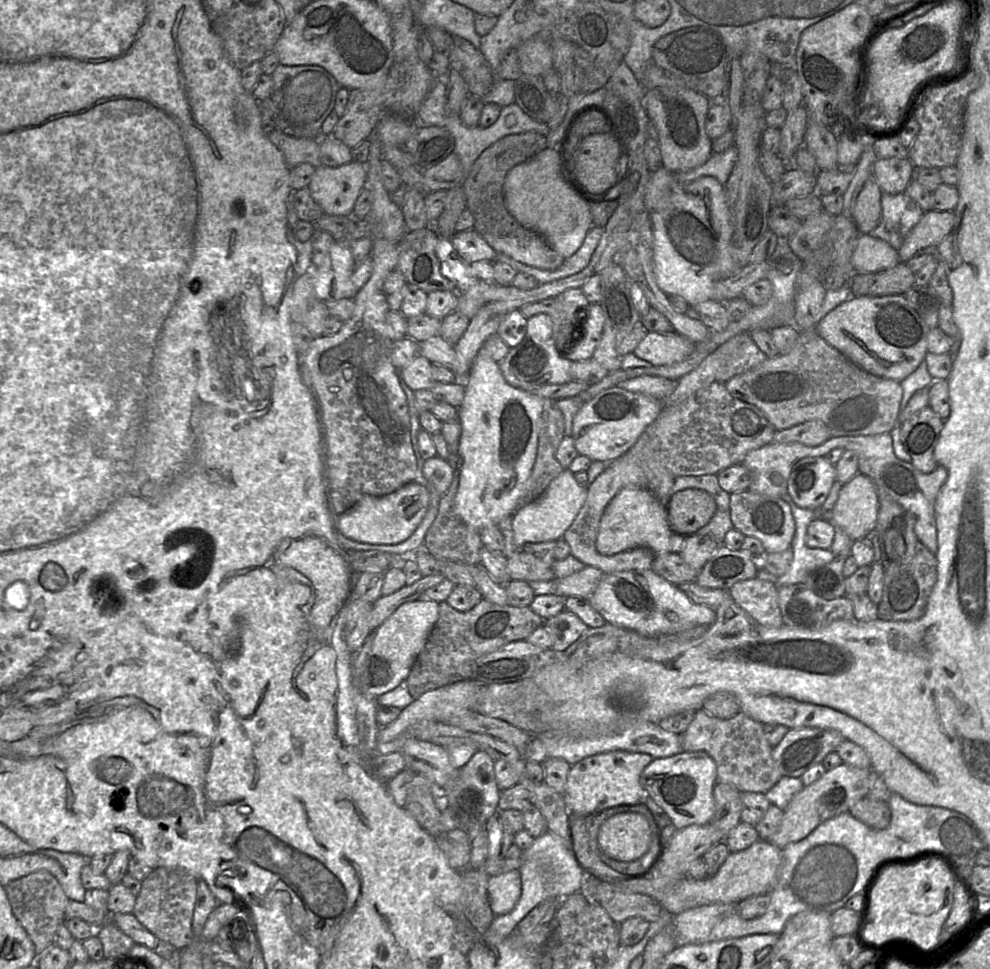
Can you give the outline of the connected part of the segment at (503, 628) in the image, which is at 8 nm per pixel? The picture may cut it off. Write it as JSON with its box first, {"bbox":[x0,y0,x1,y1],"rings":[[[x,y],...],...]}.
{"bbox":[406,598,544,700],"rings":[[[484,598],[472,609],[460,612],[447,602],[439,604],[439,618],[406,679],[414,700],[424,693],[463,680],[470,680],[476,661],[483,655],[516,641],[525,641],[544,620],[530,607],[497,605]]]}

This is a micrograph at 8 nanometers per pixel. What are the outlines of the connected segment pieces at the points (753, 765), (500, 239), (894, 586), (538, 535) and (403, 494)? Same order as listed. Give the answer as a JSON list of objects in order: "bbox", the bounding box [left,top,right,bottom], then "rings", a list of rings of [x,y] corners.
[{"bbox":[681,710,782,793],"rings":[[[704,710],[694,714],[688,728],[681,734],[683,752],[705,752],[717,766],[717,783],[733,786],[738,791],[767,793],[782,777],[767,741],[763,724],[739,713],[729,719],[718,719]]]},{"bbox":[462,132,564,271],"rings":[[[537,132],[507,135],[480,154],[466,175],[462,188],[466,197],[466,208],[474,217],[474,229],[497,253],[527,266],[553,271],[562,265],[564,258],[540,234],[525,228],[507,211],[503,196],[503,185],[509,171],[546,148],[546,137]]]},{"bbox":[873,495,937,621],"rings":[[[880,495],[873,537],[879,544],[880,562],[884,568],[883,594],[878,604],[878,619],[913,621],[921,618],[937,581],[937,560],[935,555],[918,540],[914,531],[913,516],[890,497]]]},{"bbox":[512,469,587,548],"rings":[[[565,469],[551,481],[543,494],[532,503],[517,510],[512,516],[512,531],[515,544],[521,548],[526,543],[558,541],[563,538],[587,497],[587,487],[580,486],[574,474]]]},{"bbox":[334,482,429,545],"rings":[[[410,482],[396,491],[384,495],[364,495],[351,509],[334,516],[338,534],[361,543],[391,545],[408,539],[424,518],[429,505],[429,489],[417,482]]]}]

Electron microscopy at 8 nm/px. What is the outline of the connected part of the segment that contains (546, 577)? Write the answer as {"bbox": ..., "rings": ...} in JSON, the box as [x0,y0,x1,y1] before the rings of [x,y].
{"bbox":[507,549,556,582],"rings":[[[521,549],[512,557],[507,557],[507,571],[512,580],[554,582],[556,576],[551,565],[546,564]]]}

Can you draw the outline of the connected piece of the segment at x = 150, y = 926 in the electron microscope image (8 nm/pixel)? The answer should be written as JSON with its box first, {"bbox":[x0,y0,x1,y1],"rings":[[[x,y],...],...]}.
{"bbox":[133,867,197,950],"rings":[[[159,867],[141,882],[133,914],[159,940],[182,950],[196,940],[193,911],[197,897],[197,879],[180,869]]]}

